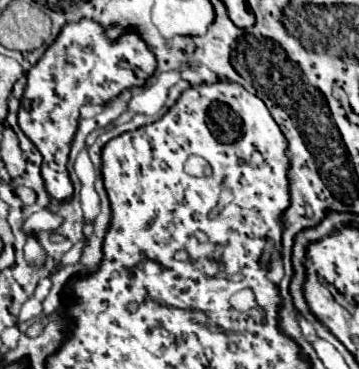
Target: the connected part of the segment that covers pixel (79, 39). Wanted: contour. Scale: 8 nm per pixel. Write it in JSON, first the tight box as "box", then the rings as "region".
{"box":[18,20,156,200],"region":[[[94,20],[64,24],[56,42],[44,52],[36,66],[28,72],[28,84],[18,110],[22,132],[42,154],[42,178],[54,200],[72,198],[72,182],[66,170],[70,144],[78,128],[78,110],[84,104],[106,104],[122,90],[142,86],[156,70],[156,58],[142,34],[128,28],[118,40],[106,36],[106,28]]]}

